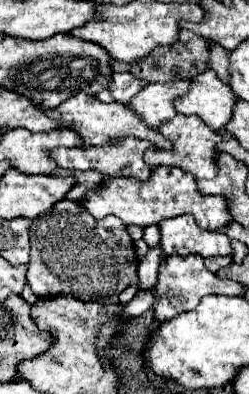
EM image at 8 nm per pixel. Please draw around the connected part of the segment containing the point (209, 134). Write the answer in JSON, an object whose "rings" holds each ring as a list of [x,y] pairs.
{"rings":[[[175,115],[171,121],[167,121],[165,125],[159,127],[161,135],[165,139],[169,139],[173,143],[171,151],[151,151],[145,153],[145,161],[149,161],[149,165],[157,167],[157,165],[173,165],[179,167],[183,171],[189,171],[191,175],[195,175],[197,179],[213,179],[217,175],[217,143],[229,139],[227,133],[217,133],[213,129],[209,129],[209,125],[197,117],[197,115]]]}

